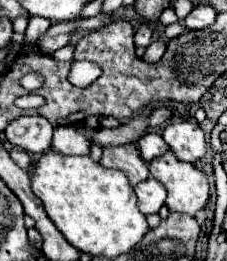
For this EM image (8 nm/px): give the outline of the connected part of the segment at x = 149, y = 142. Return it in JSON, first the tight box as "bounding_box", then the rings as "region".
{"bounding_box":[138,131,168,163],"region":[[[150,131],[150,133],[142,135],[140,141],[138,141],[138,149],[140,149],[140,155],[142,155],[142,159],[144,159],[146,163],[152,161],[154,157],[160,157],[162,153],[168,151],[162,135],[156,133],[156,131]]]}

